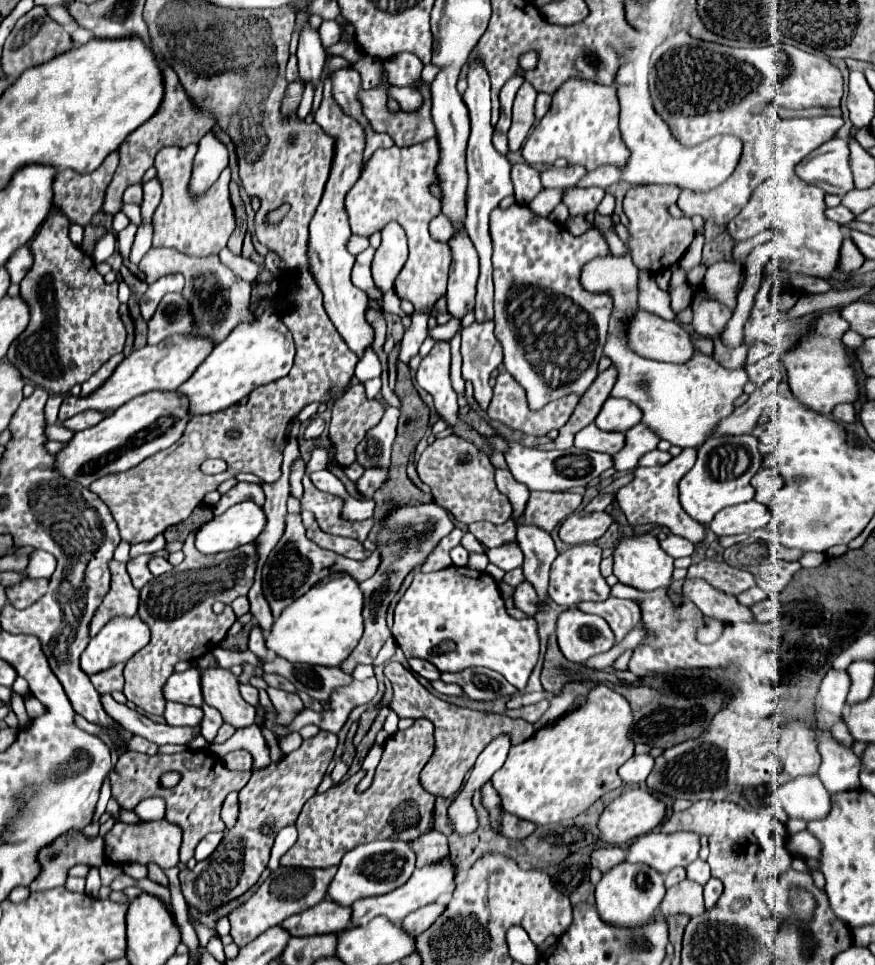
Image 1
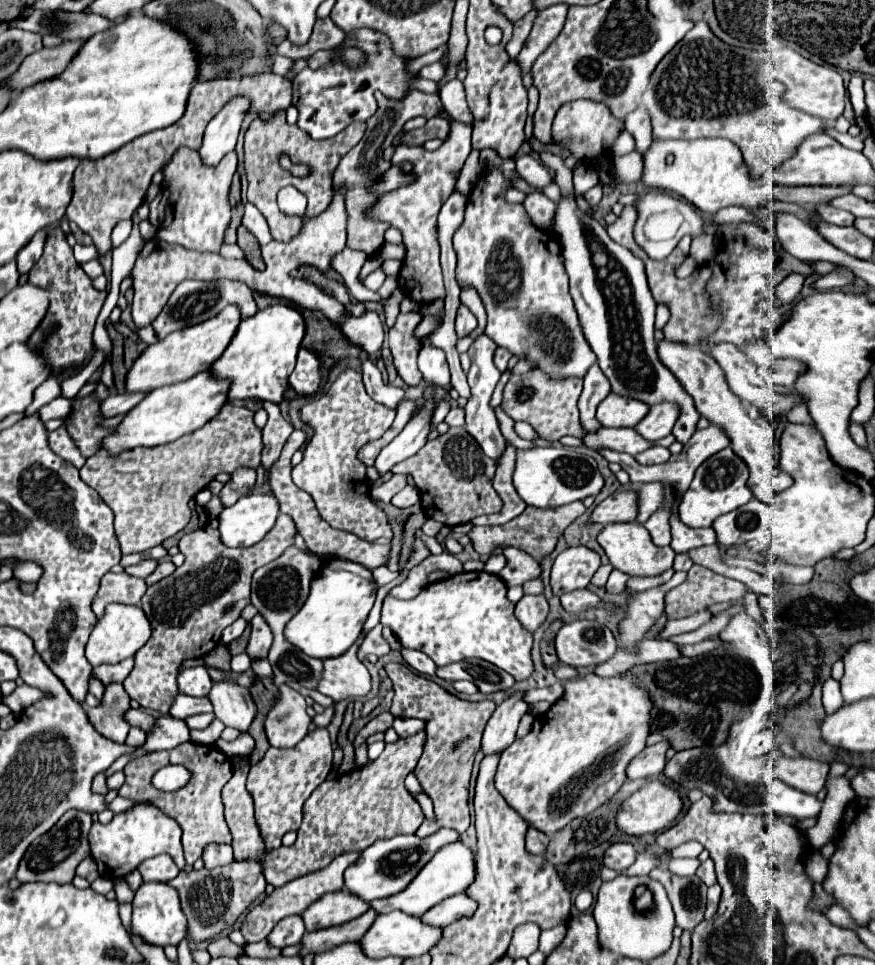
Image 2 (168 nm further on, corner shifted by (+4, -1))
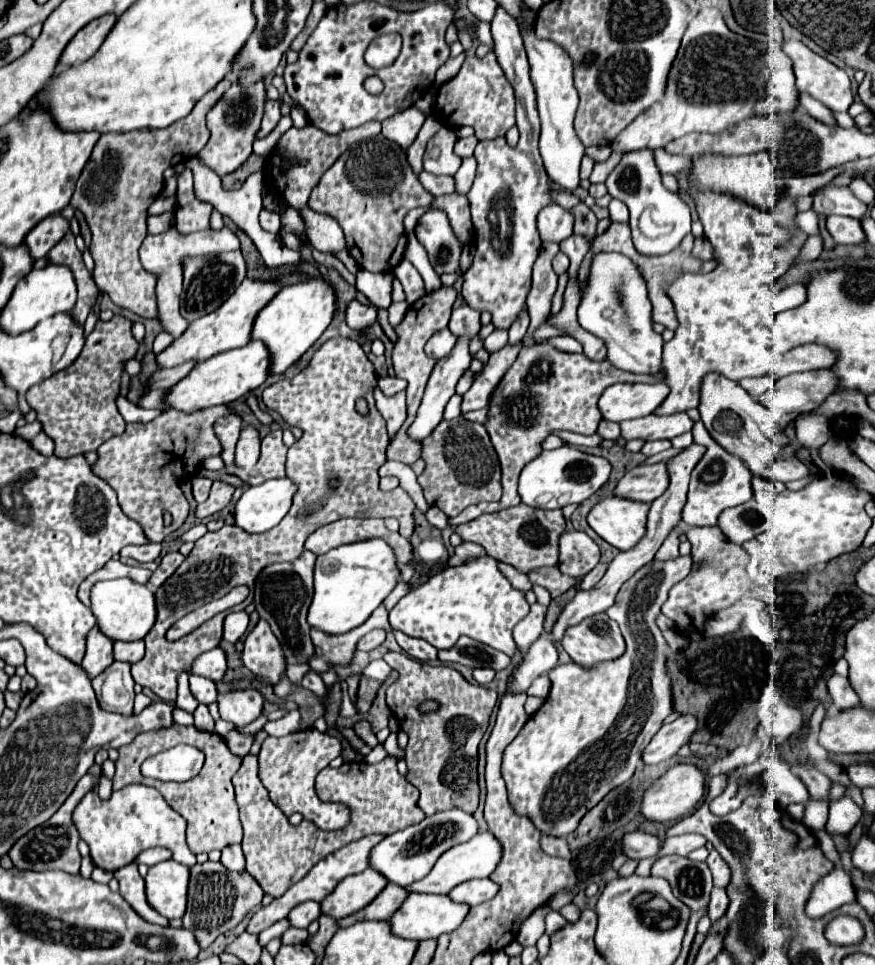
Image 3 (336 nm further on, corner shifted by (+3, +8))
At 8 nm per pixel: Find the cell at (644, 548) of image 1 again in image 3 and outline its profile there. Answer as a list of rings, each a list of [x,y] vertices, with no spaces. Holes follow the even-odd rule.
[[[607,495],[591,507],[587,523],[609,545],[625,551],[629,547],[635,547],[637,541],[645,535],[647,513],[649,503]]]

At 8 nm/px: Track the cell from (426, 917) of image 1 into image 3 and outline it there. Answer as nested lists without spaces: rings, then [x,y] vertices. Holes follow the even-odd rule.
[[[485,877],[485,879],[469,879],[469,881],[461,883],[461,885],[457,885],[449,893],[449,897],[457,899],[457,903],[465,903],[467,901],[473,907],[477,903],[493,899],[497,895],[497,891],[499,891],[499,885],[493,883],[489,877]]]

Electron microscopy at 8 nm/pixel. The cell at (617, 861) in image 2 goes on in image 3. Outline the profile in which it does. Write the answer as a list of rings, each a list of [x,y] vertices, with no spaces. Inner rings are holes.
[[[635,831],[623,837],[623,853],[635,861],[655,857],[663,847],[663,839],[645,831]]]

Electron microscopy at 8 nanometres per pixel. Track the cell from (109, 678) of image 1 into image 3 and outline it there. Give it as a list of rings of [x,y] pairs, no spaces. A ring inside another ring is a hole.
[[[143,639],[137,641],[117,641],[115,643],[115,659],[117,661],[127,661],[127,663],[137,663],[145,653],[145,643]]]

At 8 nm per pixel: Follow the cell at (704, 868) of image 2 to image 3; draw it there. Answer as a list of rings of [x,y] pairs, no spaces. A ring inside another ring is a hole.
[[[713,849],[713,851],[709,853],[709,857],[707,857],[707,863],[709,863],[711,871],[713,871],[713,883],[715,883],[717,887],[727,887],[727,885],[731,883],[731,869],[729,869],[729,865],[723,861],[723,857]]]

